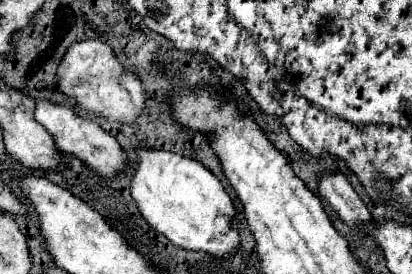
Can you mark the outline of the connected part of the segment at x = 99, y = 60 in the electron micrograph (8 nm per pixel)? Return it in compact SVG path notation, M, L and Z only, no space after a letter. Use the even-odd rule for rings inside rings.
M76 41L72 43L56 69L58 87L74 95L78 103L88 109L90 113L104 115L110 121L118 123L132 123L144 109L146 93L140 85L140 79L134 71L120 65L110 45L102 41Z

